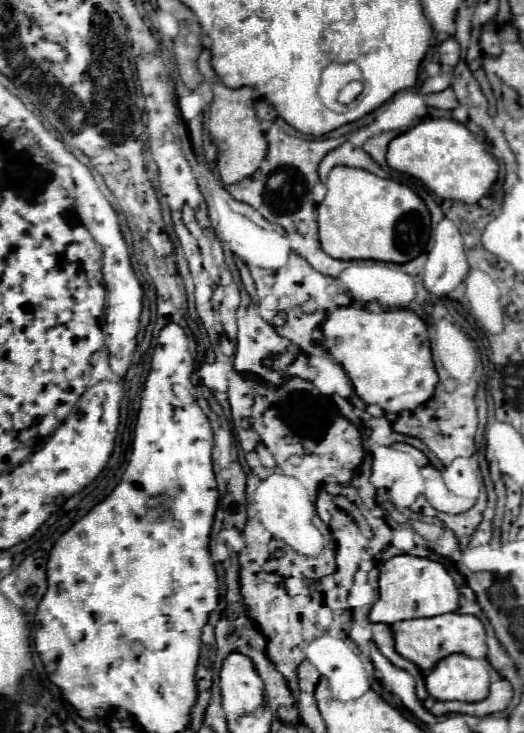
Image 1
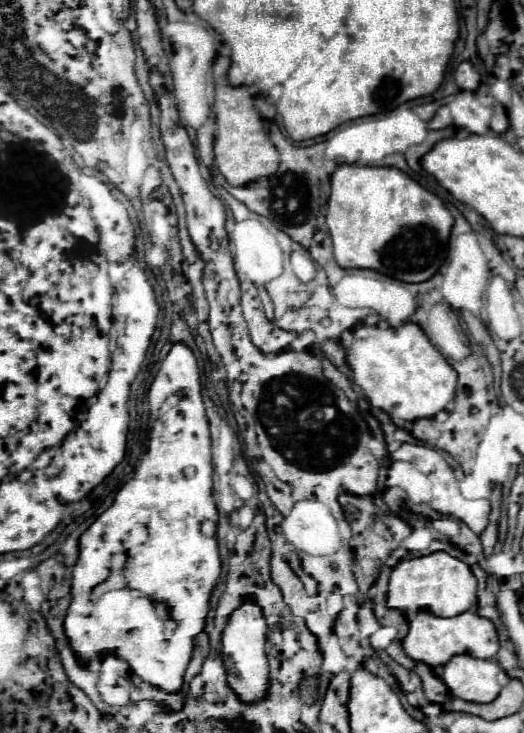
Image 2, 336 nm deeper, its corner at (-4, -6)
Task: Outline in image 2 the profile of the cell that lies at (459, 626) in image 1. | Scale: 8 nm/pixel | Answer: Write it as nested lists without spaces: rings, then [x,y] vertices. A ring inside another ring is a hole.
[[[419,611],[409,621],[409,633],[403,639],[403,649],[411,659],[427,663],[429,667],[437,667],[437,665],[445,665],[453,655],[461,655],[461,653],[475,655],[479,659],[493,659],[499,651],[499,639],[495,625],[477,613],[465,611],[457,617],[443,619],[433,615],[431,611]]]

